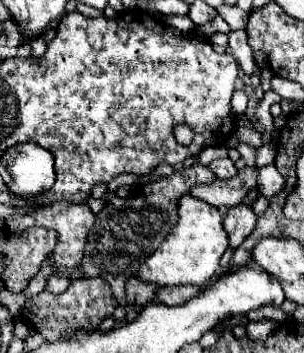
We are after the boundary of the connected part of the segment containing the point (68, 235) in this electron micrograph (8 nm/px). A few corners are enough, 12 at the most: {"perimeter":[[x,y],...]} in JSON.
{"perimeter":[[52,202],[8,218],[10,232],[52,228],[56,270],[76,268],[94,226],[88,204]]}

